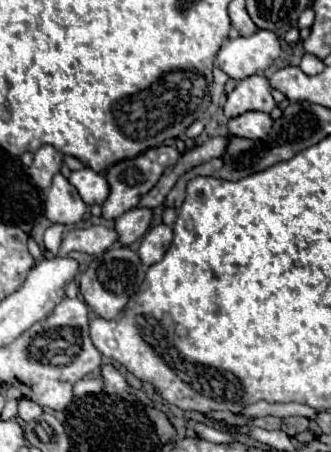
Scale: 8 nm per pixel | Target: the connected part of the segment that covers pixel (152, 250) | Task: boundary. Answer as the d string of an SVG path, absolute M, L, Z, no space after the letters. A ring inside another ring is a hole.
M159 224L155 228L151 228L139 246L139 258L145 266L151 266L155 262L159 262L163 258L163 254L169 250L173 240L173 230L165 224Z

